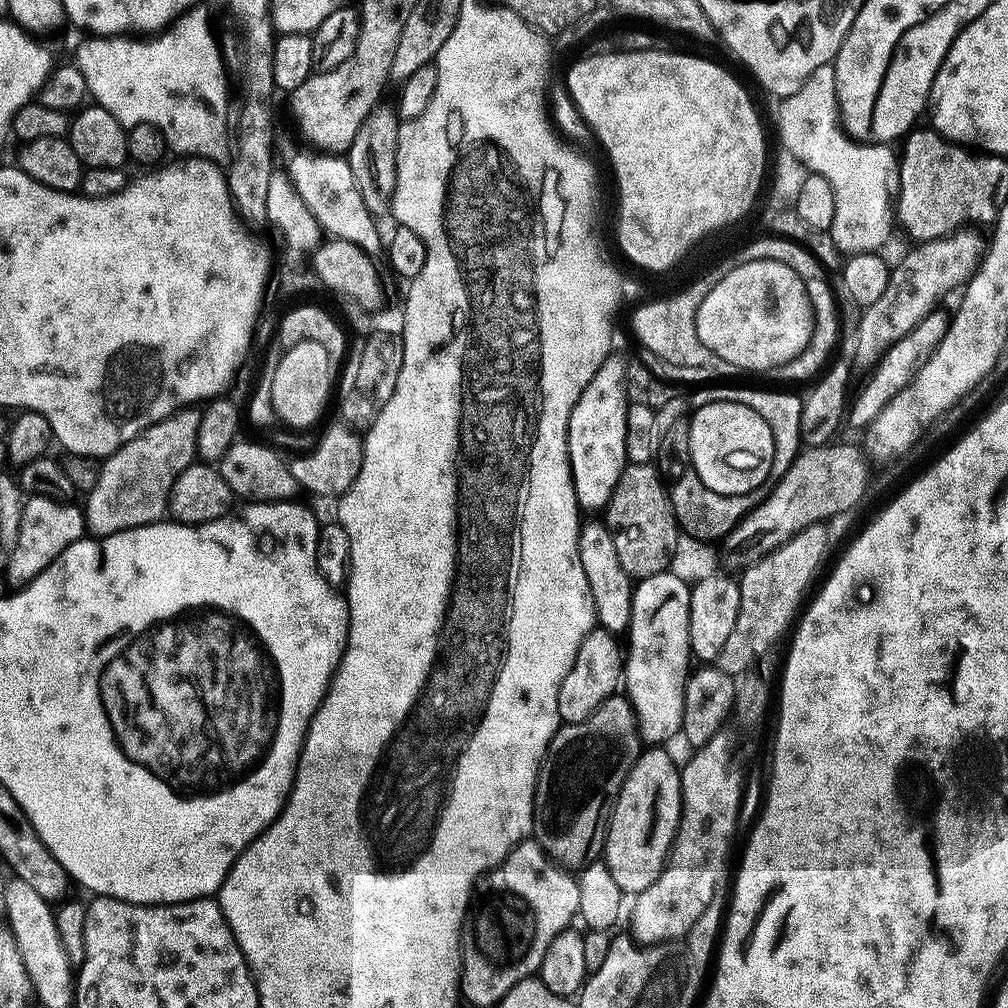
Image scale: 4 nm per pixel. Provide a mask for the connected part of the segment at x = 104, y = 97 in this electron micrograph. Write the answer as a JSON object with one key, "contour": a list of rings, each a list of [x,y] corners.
{"contour":[[[193,6],[188,11],[183,12],[181,16],[177,16],[163,30],[157,31],[155,34],[149,35],[147,38],[129,38],[127,35],[106,36],[103,38],[84,38],[80,45],[76,48],[76,57],[74,63],[77,68],[82,70],[82,78],[86,78],[88,86],[88,95],[99,107],[104,108],[110,114],[114,114],[114,118],[119,124],[123,124],[125,129],[133,128],[139,124],[149,124],[157,128],[164,136],[165,145],[169,149],[172,148],[176,152],[181,152],[184,158],[199,158],[202,160],[210,160],[213,162],[227,161],[230,156],[230,120],[228,124],[228,80],[224,77],[224,60],[220,57],[220,48],[216,45],[216,36],[212,33],[212,24],[208,21],[207,7],[199,8]]]}

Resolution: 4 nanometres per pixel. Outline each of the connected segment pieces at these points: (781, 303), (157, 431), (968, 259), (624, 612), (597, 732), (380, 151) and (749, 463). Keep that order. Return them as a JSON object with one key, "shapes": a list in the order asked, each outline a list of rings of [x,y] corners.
{"shapes":[[[[748,260],[713,283],[696,311],[698,338],[714,354],[724,356],[733,366],[772,364],[779,366],[804,347],[812,333],[812,307],[804,294],[802,278],[777,260]]],[[[185,406],[173,412],[166,419],[151,424],[145,432],[138,433],[133,440],[126,442],[99,465],[100,478],[92,492],[87,493],[88,504],[83,505],[86,528],[93,537],[118,534],[122,530],[155,524],[165,519],[168,512],[168,499],[176,476],[182,470],[186,470],[186,466],[193,464],[198,456],[196,439],[200,426],[200,413],[201,409],[196,406]]],[[[962,230],[951,236],[944,236],[941,240],[927,240],[919,246],[912,246],[912,249],[901,258],[900,265],[897,268],[895,265],[891,269],[886,294],[882,294],[882,298],[878,298],[878,302],[874,302],[859,313],[861,315],[860,341],[856,344],[856,352],[862,359],[869,360],[869,362],[878,360],[888,347],[901,340],[910,330],[914,330],[914,326],[918,326],[918,322],[922,322],[924,315],[937,307],[936,296],[944,296],[951,288],[958,287],[957,289],[959,289],[961,286],[967,285],[976,269],[980,267],[982,259],[982,244],[980,248],[979,240],[967,232],[969,231]]],[[[585,523],[581,527],[578,554],[582,558],[582,570],[586,570],[586,582],[596,611],[596,624],[613,634],[627,633],[634,581],[626,574],[626,570],[622,570],[622,562],[618,562],[618,550],[614,550],[614,538],[607,523]]],[[[624,694],[607,696],[598,710],[590,714],[590,718],[577,724],[564,724],[556,729],[546,754],[540,761],[540,772],[536,775],[531,835],[557,865],[579,870],[603,853],[608,821],[616,807],[620,787],[624,785],[624,779],[630,774],[641,751],[640,724],[636,721],[636,711],[633,710],[631,701]]],[[[373,111],[362,122],[358,134],[354,134],[354,142],[348,147],[346,159],[350,166],[352,183],[358,194],[362,194],[362,202],[366,202],[366,210],[375,220],[378,234],[387,241],[394,238],[394,230],[398,226],[392,214],[392,199],[396,189],[396,155],[401,121],[395,111],[380,111]]],[[[715,401],[695,409],[692,425],[686,428],[692,465],[710,490],[722,495],[746,495],[769,483],[774,460],[775,438],[770,425],[750,406],[732,401]]]]}

